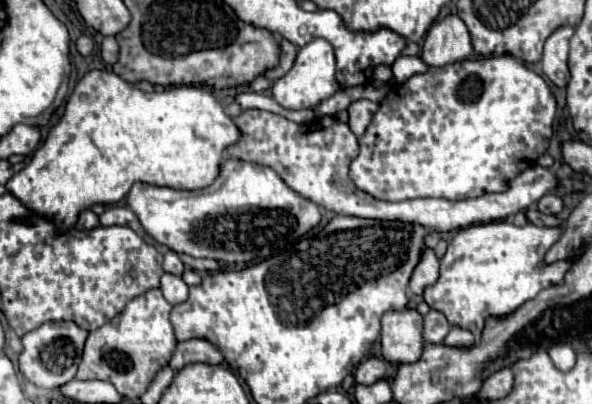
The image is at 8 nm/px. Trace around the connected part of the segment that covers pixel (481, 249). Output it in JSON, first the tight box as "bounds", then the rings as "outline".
{"bounds":[424,222,568,340],"outline":[[[510,222],[462,228],[440,258],[440,278],[434,286],[424,290],[424,300],[430,308],[444,312],[450,324],[468,328],[480,340],[488,316],[506,316],[526,300],[532,300],[540,290],[562,282],[568,262],[546,266],[542,260],[560,232],[560,228],[542,228],[534,224],[514,226]]]}

